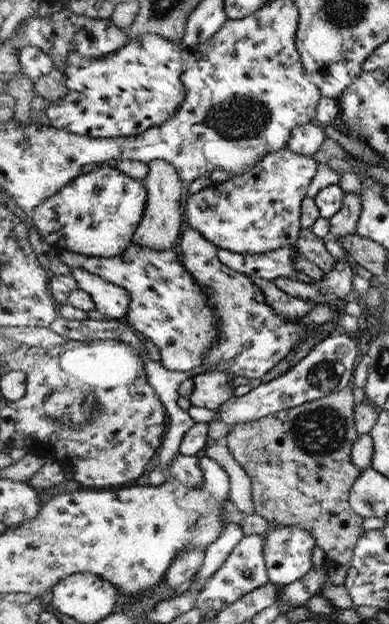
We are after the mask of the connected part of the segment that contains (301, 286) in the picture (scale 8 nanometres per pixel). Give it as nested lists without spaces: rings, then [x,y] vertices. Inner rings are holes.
[[[347,252],[348,261],[335,261],[335,269],[325,274],[322,279],[316,280],[314,284],[306,284],[290,277],[281,277],[272,282],[290,296],[311,300],[316,305],[328,304],[339,312],[342,303],[354,293],[353,277],[357,275],[353,266],[360,264],[355,262],[354,255]]]

